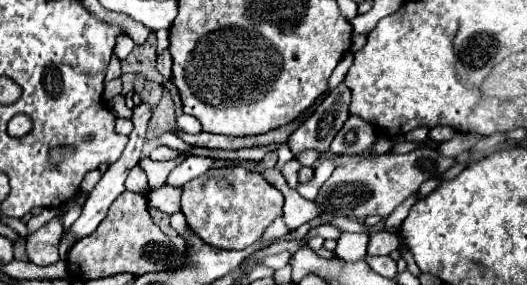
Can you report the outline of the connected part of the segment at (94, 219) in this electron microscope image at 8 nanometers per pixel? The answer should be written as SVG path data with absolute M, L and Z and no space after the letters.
M142 103L140 107L134 107L134 117L132 117L132 121L134 121L134 131L130 133L130 141L128 141L128 145L126 145L122 157L108 167L108 171L102 175L102 179L98 181L98 185L94 187L94 191L88 195L88 199L86 199L86 203L84 203L84 209L82 209L82 215L68 227L68 231L70 231L76 239L82 239L82 237L94 233L96 227L100 225L100 221L106 217L108 207L112 205L112 201L114 201L120 193L124 193L124 179L126 179L128 171L140 161L140 149L142 149L142 143L144 143L144 133L146 133L146 125L148 125L150 115L152 115L150 105Z

